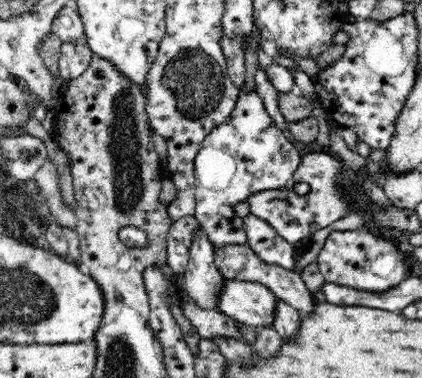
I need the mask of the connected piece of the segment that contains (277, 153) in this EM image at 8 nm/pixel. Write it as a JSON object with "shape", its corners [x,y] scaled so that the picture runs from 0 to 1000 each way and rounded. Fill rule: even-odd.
{"shape":[[[569,228],[555,294],[483,365],[460,429],[460,571],[507,653],[585,643],[576,579],[559,566],[555,542],[614,505],[673,495],[711,423],[706,394],[649,328],[611,243]]]}

